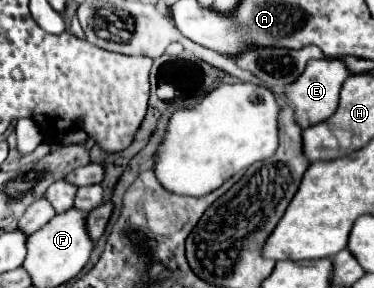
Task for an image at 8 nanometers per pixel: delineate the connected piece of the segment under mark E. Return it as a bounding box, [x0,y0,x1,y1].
[285,59,349,129]

